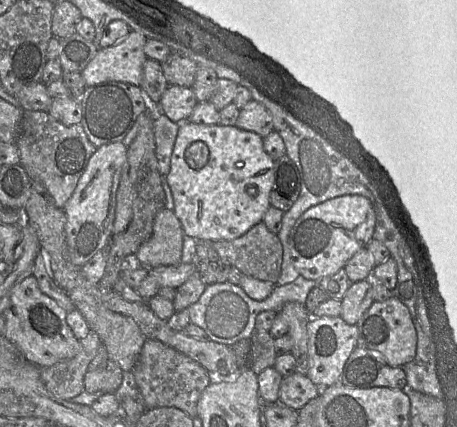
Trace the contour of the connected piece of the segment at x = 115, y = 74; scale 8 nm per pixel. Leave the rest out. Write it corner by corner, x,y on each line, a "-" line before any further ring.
130,32
126,38
106,48
99,48
81,75
86,86
116,81
140,86
143,65
147,60
144,47
147,39

